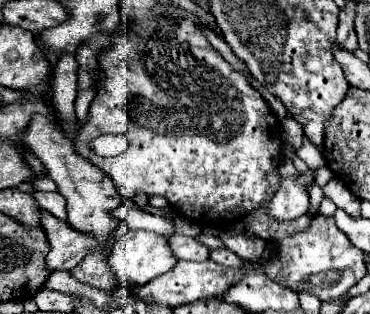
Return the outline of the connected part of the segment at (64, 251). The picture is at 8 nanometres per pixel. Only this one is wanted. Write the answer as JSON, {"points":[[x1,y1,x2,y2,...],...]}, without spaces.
{"points":[[42,213,42,229,50,245,50,253,44,261,44,267,50,273,70,271,84,259,90,249,96,247,96,239,92,239,92,235,84,235,68,227,66,221,60,221,50,213]]}

